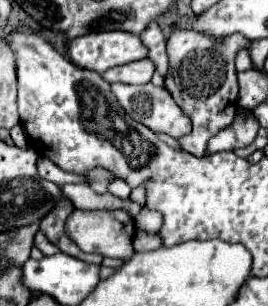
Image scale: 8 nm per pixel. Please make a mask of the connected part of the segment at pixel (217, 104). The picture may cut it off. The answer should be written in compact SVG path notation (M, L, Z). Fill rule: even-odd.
M195 31L171 33L167 41L169 73L165 77L165 89L171 93L175 103L191 117L193 131L179 139L183 151L203 157L207 141L221 129L231 125L237 113L237 69L235 55L241 45L251 45L243 35L231 35L225 39L209 39Z

